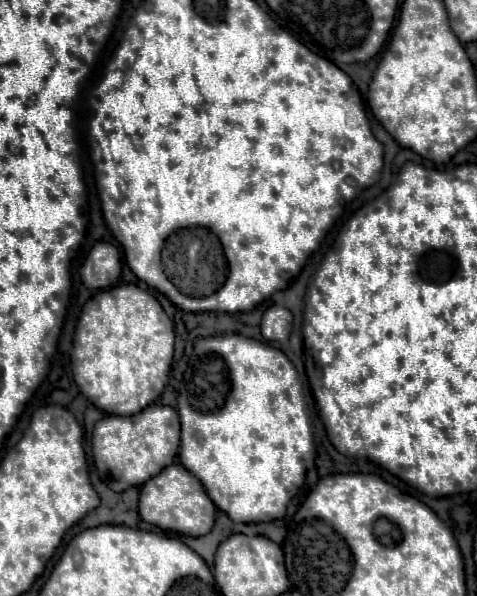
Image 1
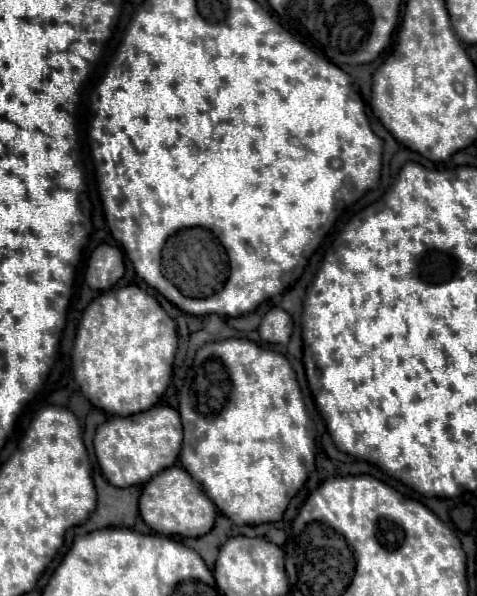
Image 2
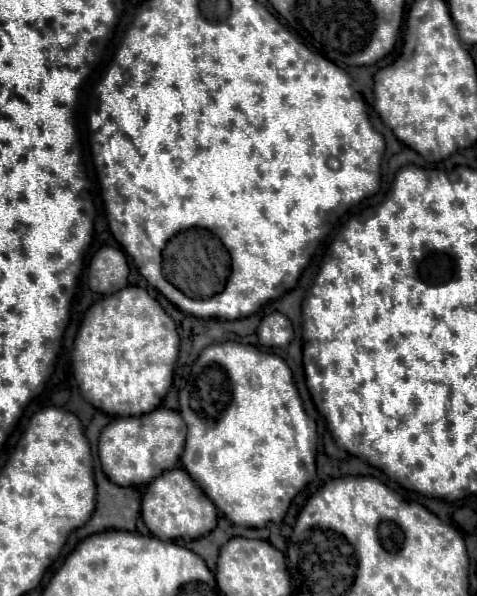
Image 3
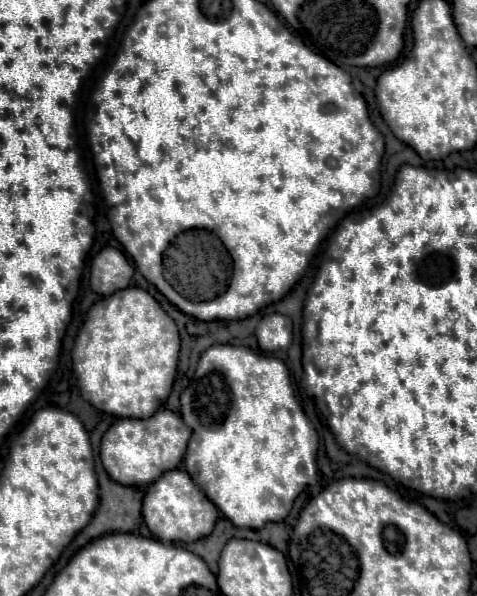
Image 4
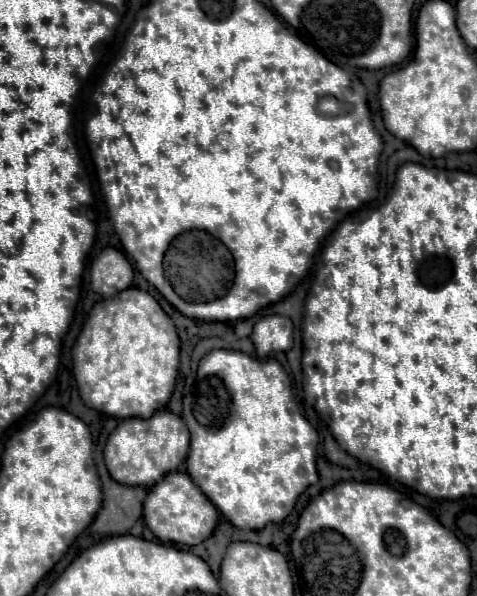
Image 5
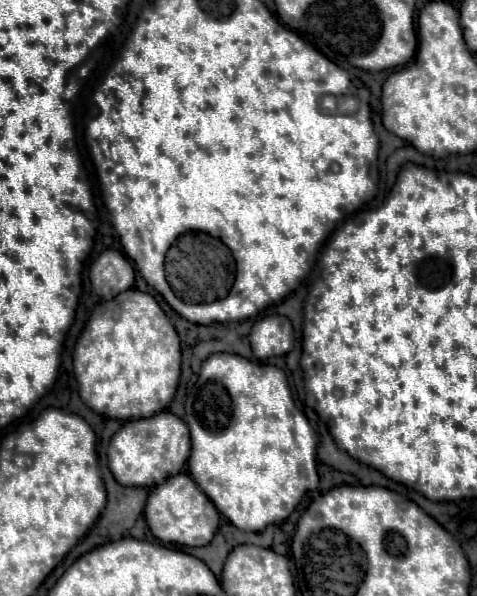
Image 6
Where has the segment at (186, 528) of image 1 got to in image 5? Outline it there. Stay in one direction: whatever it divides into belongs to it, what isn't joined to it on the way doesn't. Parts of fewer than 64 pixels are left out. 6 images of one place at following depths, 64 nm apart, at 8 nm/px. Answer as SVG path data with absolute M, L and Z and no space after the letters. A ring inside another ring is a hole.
M172 472L148 492L144 502L144 520L158 540L194 546L212 534L218 524L218 510L186 472Z

